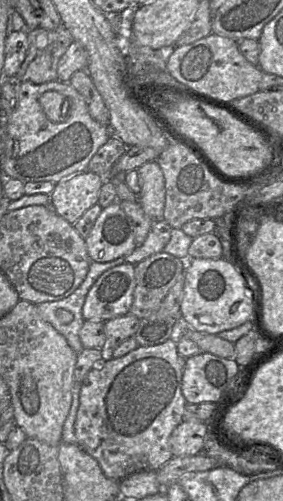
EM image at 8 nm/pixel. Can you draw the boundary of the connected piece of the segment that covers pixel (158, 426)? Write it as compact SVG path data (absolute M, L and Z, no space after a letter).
M169 339L159 345L137 347L120 358L107 356L85 376L74 423L76 444L97 461L107 478L120 482L138 471L157 471L173 457L170 435L183 421L187 404L181 391L184 366L185 358L178 353L175 339Z

